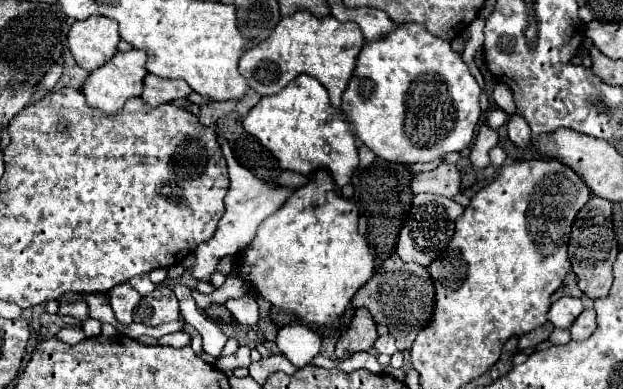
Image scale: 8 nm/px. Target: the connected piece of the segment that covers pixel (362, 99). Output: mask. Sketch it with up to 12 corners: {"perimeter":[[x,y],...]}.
{"perimeter":[[420,23],[366,41],[342,95],[390,163],[466,149],[482,89]]}

